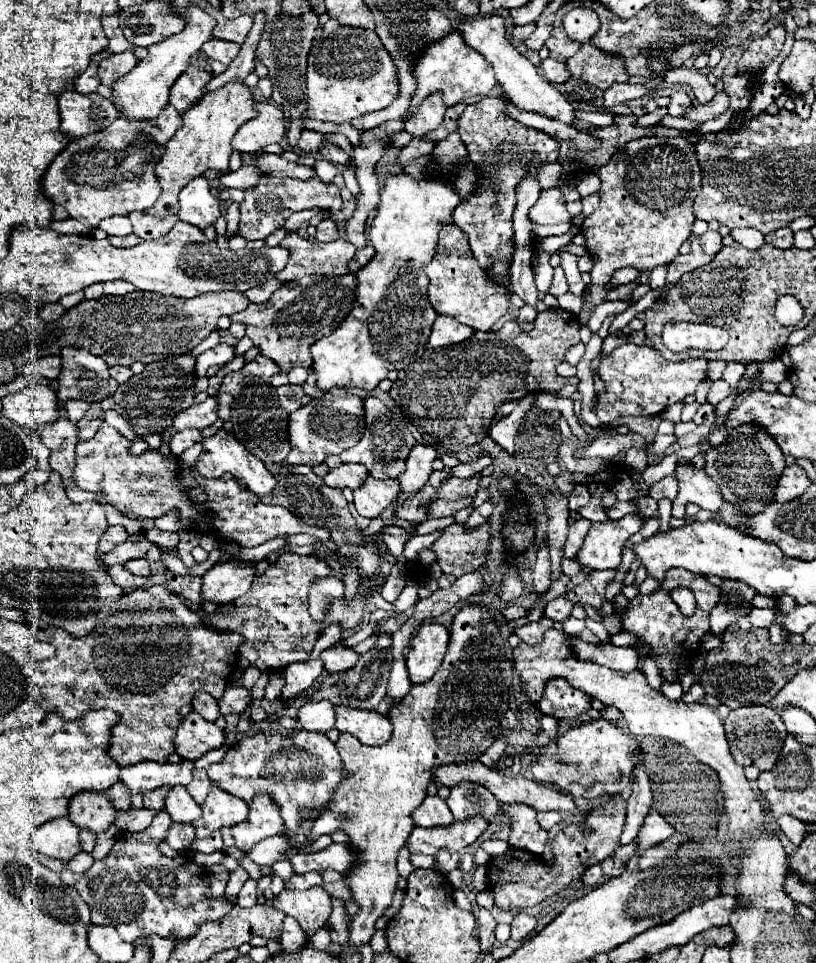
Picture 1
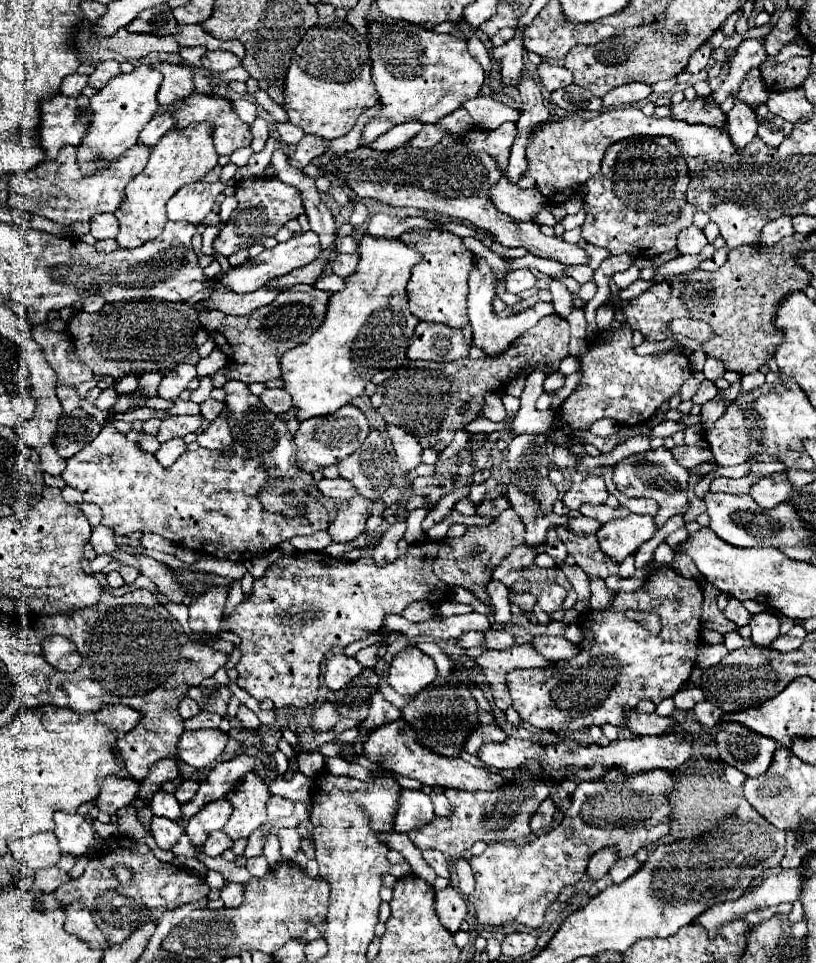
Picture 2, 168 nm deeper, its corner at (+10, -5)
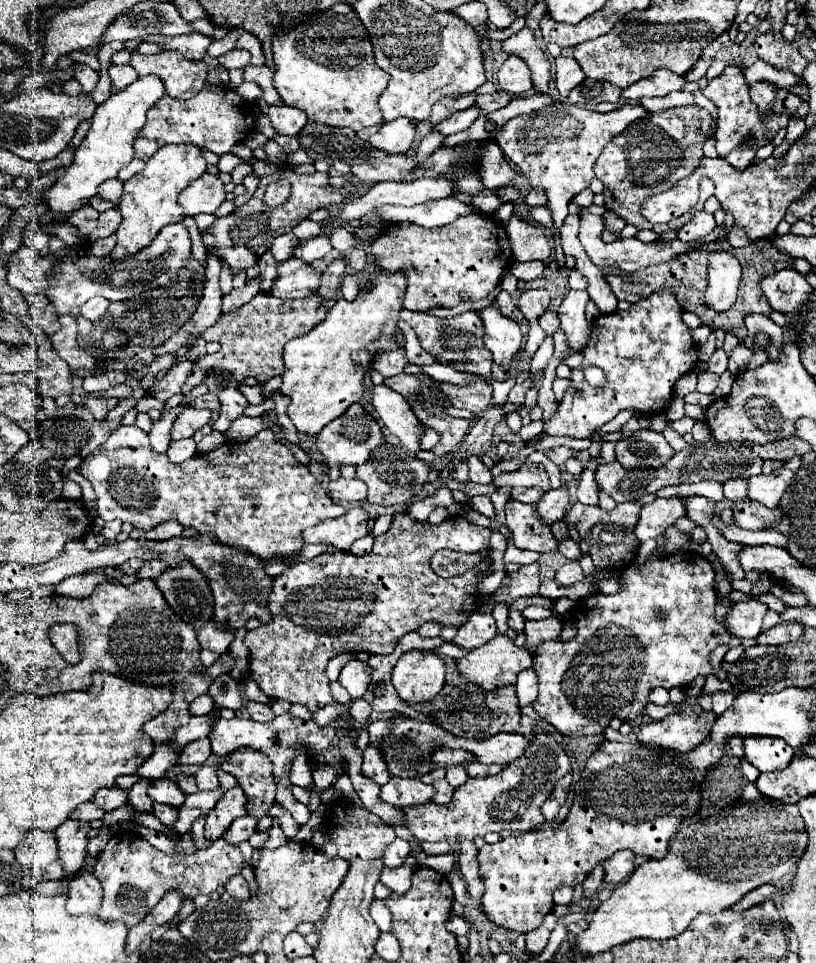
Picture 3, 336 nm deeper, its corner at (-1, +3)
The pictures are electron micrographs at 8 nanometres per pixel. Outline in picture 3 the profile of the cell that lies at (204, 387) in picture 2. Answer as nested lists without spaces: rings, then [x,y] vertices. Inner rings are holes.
[[[178,405],[177,408],[173,408],[171,412],[163,414],[161,420],[153,422],[153,430],[149,432],[149,438],[151,438],[151,446],[153,446],[157,452],[167,452],[167,448],[169,448],[169,444],[171,444],[171,424],[173,424],[175,416],[188,407],[188,405]]]

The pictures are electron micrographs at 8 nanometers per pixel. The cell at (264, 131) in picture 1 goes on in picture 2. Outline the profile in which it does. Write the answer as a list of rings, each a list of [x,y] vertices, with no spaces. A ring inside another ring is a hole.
[[[194,94],[194,96],[188,98],[186,104],[178,102],[178,104],[174,104],[174,108],[178,108],[178,124],[176,124],[176,128],[184,128],[186,124],[206,122],[206,120],[212,120],[216,124],[216,128],[214,128],[214,148],[220,152],[220,156],[230,156],[238,148],[246,148],[246,146],[252,144],[250,124],[246,124],[246,122],[242,122],[238,118],[238,114],[232,108],[232,102],[228,98],[208,96],[208,94]]]

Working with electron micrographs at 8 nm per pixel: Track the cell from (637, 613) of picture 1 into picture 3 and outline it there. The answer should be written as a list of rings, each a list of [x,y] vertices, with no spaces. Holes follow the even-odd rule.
[[[681,552],[681,554],[673,554],[673,556],[659,556],[659,558],[649,556],[643,564],[631,566],[625,572],[621,572],[621,584],[619,584],[621,590],[617,594],[609,594],[609,596],[607,594],[591,594],[591,596],[579,600],[573,608],[573,618],[575,618],[575,624],[577,624],[577,636],[569,642],[545,642],[545,644],[541,644],[541,648],[537,648],[537,654],[535,654],[535,660],[533,660],[533,670],[539,676],[539,696],[533,702],[535,712],[543,720],[553,724],[561,734],[567,734],[567,736],[571,736],[571,734],[585,734],[585,736],[603,734],[613,718],[633,720],[639,714],[643,714],[653,688],[657,688],[657,686],[663,686],[667,690],[669,688],[683,688],[683,686],[691,684],[697,676],[713,674],[711,652],[715,650],[715,646],[723,644],[721,638],[727,638],[727,634],[723,632],[723,628],[719,626],[719,622],[715,620],[715,614],[713,614],[715,604],[717,604],[717,592],[715,592],[713,576],[715,576],[713,566],[697,552]]]

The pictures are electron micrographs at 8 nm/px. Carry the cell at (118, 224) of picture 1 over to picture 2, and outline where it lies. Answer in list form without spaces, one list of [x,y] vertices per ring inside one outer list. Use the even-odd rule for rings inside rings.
[[[98,214],[90,220],[90,234],[96,240],[102,238],[116,238],[118,234],[118,220],[114,214]]]

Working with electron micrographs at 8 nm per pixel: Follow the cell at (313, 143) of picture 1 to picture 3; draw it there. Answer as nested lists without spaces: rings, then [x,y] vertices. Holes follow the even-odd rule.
[[[269,106],[269,120],[277,134],[297,136],[299,130],[307,124],[307,116],[291,106]]]

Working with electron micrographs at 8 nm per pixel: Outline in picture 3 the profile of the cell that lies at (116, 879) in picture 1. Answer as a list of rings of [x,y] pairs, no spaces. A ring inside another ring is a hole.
[[[119,831],[109,840],[105,850],[97,856],[97,878],[103,886],[103,902],[99,910],[101,920],[117,920],[125,926],[135,926],[145,918],[145,914],[161,900],[169,890],[185,892],[185,898],[197,894],[209,895],[231,876],[241,872],[241,850],[233,844],[227,844],[223,838],[213,842],[205,850],[197,850],[189,856],[185,854],[161,854],[147,840],[127,831]],[[203,860],[213,860],[203,862]]]

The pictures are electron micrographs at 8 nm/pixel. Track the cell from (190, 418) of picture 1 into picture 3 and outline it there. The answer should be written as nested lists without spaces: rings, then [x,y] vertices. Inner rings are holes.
[[[187,408],[183,410],[171,428],[171,440],[181,440],[181,438],[191,438],[197,430],[201,430],[205,424],[211,420],[211,410],[195,410]]]

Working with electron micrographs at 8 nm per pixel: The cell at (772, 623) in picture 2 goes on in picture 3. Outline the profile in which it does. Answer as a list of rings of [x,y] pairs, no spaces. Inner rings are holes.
[[[759,600],[735,602],[727,614],[727,632],[737,638],[755,638],[759,634],[759,622],[763,620],[767,606]]]

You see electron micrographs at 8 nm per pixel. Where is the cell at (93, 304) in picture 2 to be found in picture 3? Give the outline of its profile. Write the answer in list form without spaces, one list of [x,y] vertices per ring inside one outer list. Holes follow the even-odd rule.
[[[91,298],[89,302],[83,304],[81,316],[87,318],[87,320],[97,320],[97,318],[101,318],[105,314],[107,306],[109,306],[109,300],[105,300],[105,298]]]

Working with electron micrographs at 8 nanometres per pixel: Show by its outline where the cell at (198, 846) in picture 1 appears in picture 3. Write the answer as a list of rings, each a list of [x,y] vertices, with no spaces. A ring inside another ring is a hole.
[[[241,816],[237,818],[231,828],[225,832],[225,840],[229,840],[229,844],[239,844],[239,842],[245,842],[249,840],[255,832],[257,832],[257,820],[251,818],[251,816]]]

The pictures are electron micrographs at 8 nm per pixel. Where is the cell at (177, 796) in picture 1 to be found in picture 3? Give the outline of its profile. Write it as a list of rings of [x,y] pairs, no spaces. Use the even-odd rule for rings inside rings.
[[[161,778],[161,780],[155,780],[149,790],[147,790],[149,798],[153,802],[161,802],[161,804],[169,804],[169,806],[181,806],[183,800],[185,800],[185,794],[181,792],[181,788],[177,788],[177,784],[169,778]]]

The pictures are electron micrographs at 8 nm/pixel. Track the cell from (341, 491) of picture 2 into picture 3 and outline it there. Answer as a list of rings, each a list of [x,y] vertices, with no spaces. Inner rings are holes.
[[[341,476],[337,480],[331,480],[327,484],[327,490],[333,500],[341,500],[341,502],[363,502],[367,498],[367,488],[357,478],[347,480]]]

